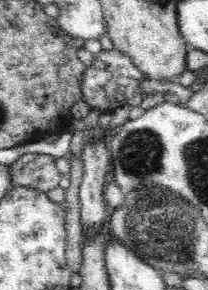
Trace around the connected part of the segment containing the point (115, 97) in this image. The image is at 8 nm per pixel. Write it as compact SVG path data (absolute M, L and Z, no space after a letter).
M115 47L113 50L102 50L100 54L94 56L94 62L82 75L82 99L90 110L96 110L99 114L113 112L116 108L128 105L128 100L136 94L142 95L140 83L146 79L131 60Z

